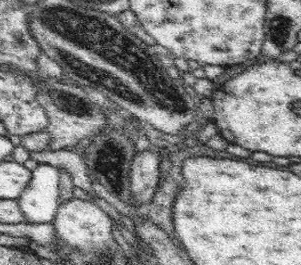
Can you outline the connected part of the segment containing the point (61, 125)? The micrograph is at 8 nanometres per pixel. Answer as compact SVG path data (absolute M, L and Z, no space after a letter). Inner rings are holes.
M39 93L36 101L47 113L48 123L44 130L50 136L50 143L46 147L48 152L76 145L86 135L98 135L104 127L102 115L72 115L68 111L62 111L50 101L48 93Z

